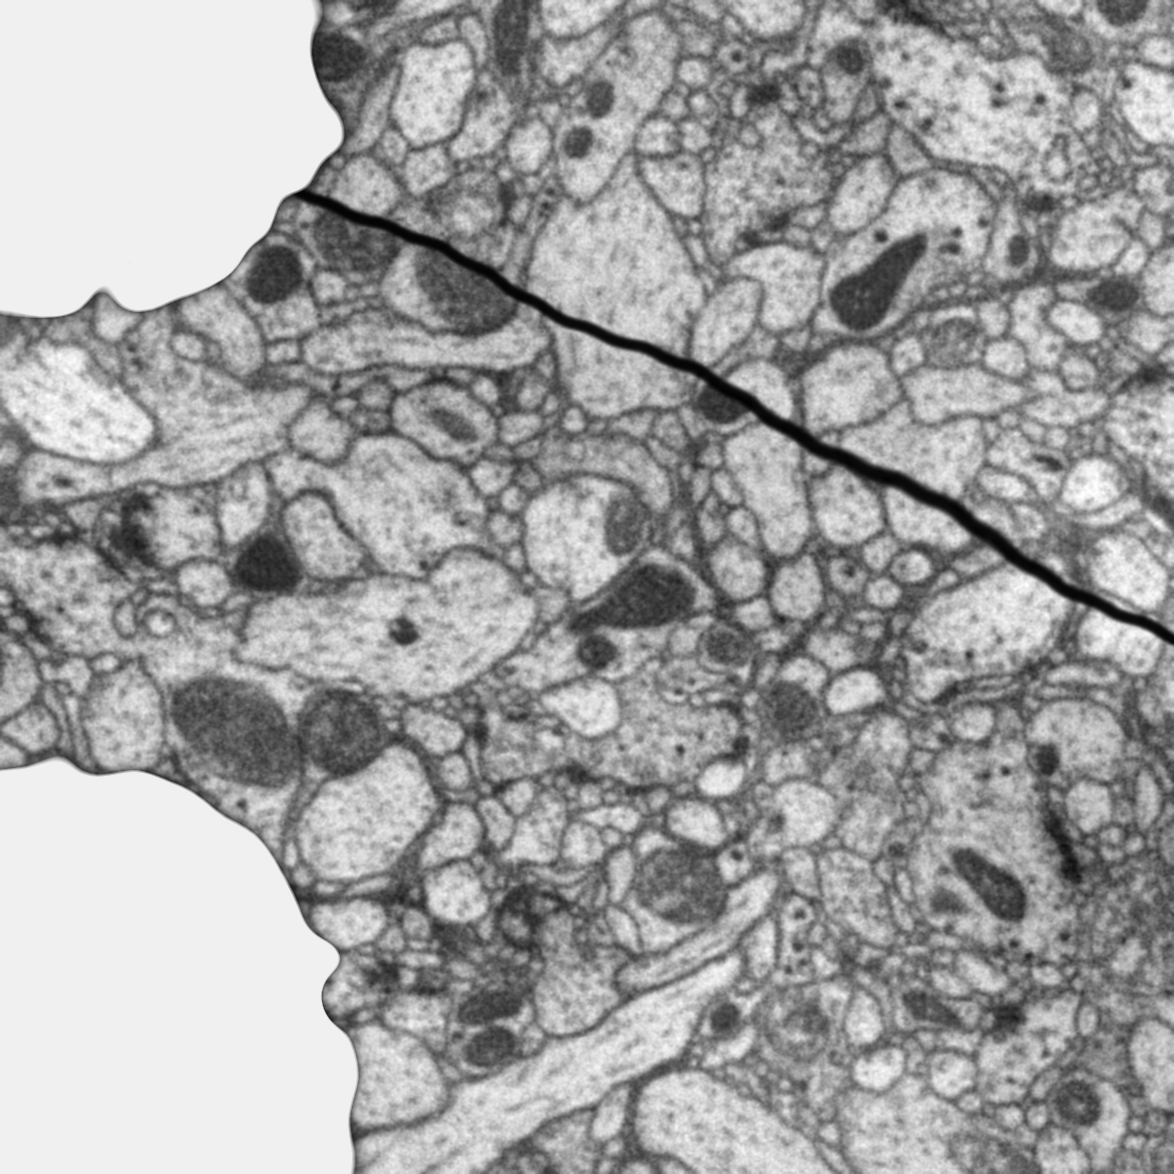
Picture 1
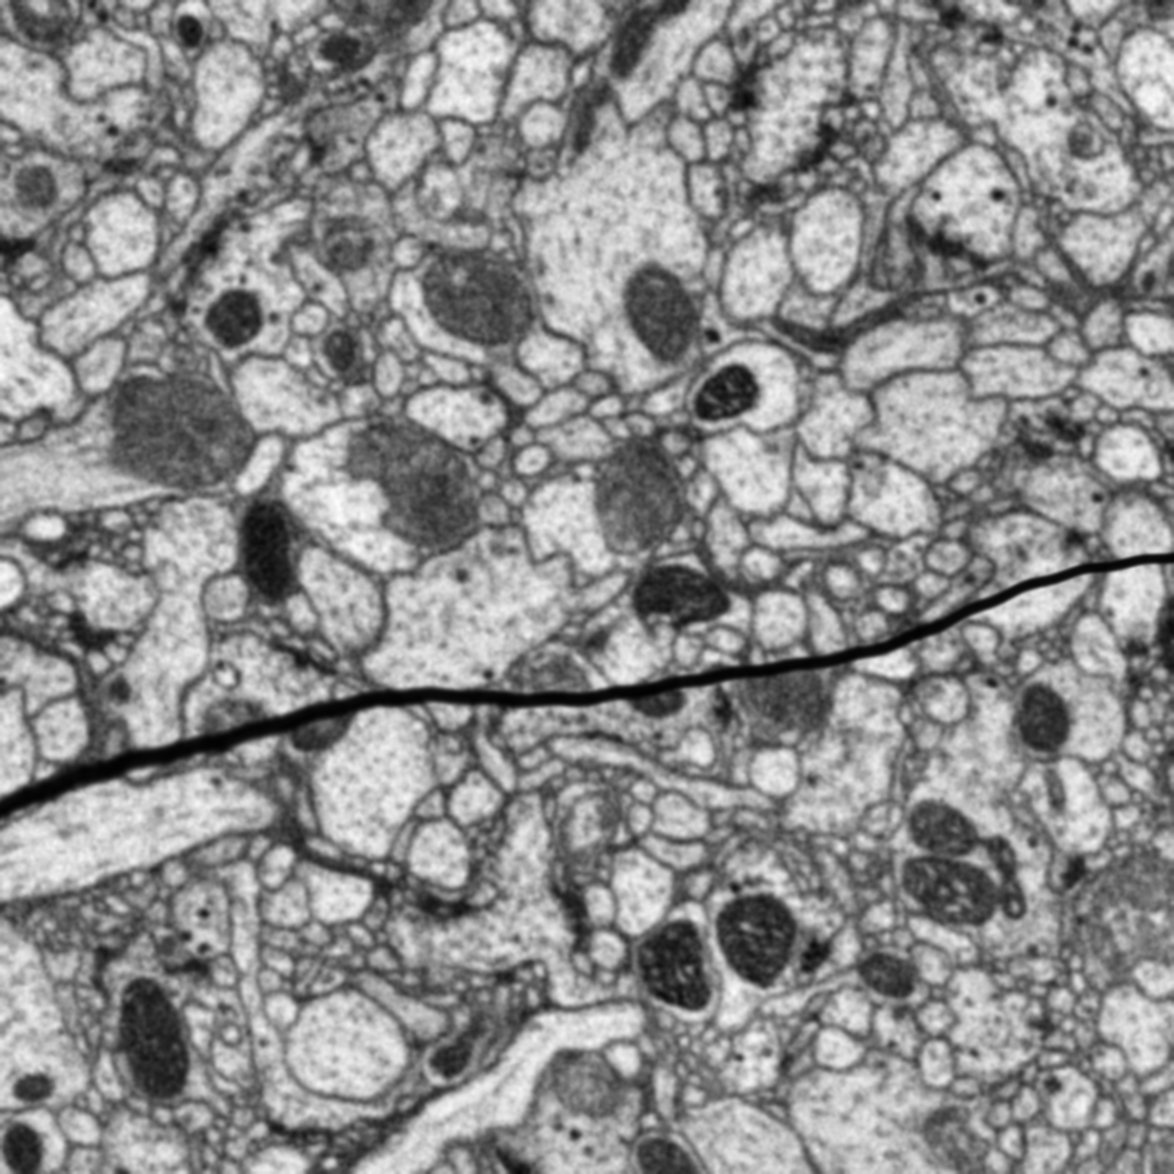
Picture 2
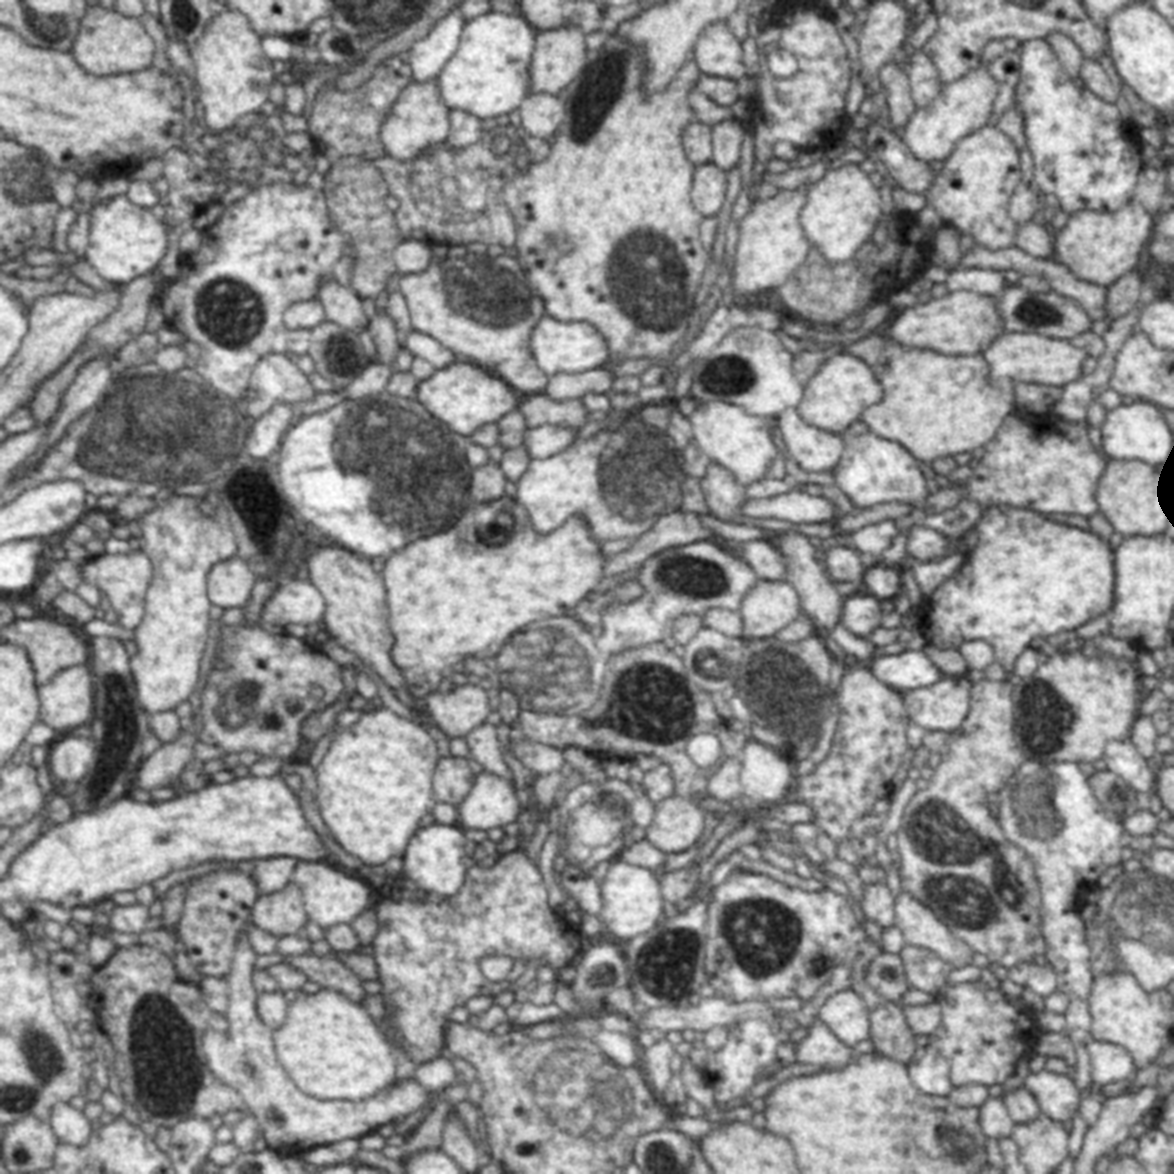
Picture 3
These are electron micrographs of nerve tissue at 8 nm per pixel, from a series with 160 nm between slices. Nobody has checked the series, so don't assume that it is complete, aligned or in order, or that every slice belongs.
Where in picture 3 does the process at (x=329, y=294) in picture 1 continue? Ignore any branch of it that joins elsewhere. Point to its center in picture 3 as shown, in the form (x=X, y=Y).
(x=307, y=314)

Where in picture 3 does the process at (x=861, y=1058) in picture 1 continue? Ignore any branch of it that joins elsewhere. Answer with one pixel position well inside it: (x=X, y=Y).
(x=822, y=1047)

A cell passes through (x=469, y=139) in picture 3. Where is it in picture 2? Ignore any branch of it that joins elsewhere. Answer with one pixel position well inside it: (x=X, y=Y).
(x=458, y=138)

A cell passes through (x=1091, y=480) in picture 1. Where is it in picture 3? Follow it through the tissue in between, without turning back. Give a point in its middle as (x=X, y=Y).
(x=1138, y=431)

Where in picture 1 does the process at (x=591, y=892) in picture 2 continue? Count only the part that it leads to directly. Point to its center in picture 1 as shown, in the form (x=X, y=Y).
(x=625, y=930)

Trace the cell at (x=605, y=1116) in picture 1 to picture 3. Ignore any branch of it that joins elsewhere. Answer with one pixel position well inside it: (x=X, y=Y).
(x=621, y=1048)

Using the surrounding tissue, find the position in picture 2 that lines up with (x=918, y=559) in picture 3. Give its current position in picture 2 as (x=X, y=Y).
(x=921, y=573)

